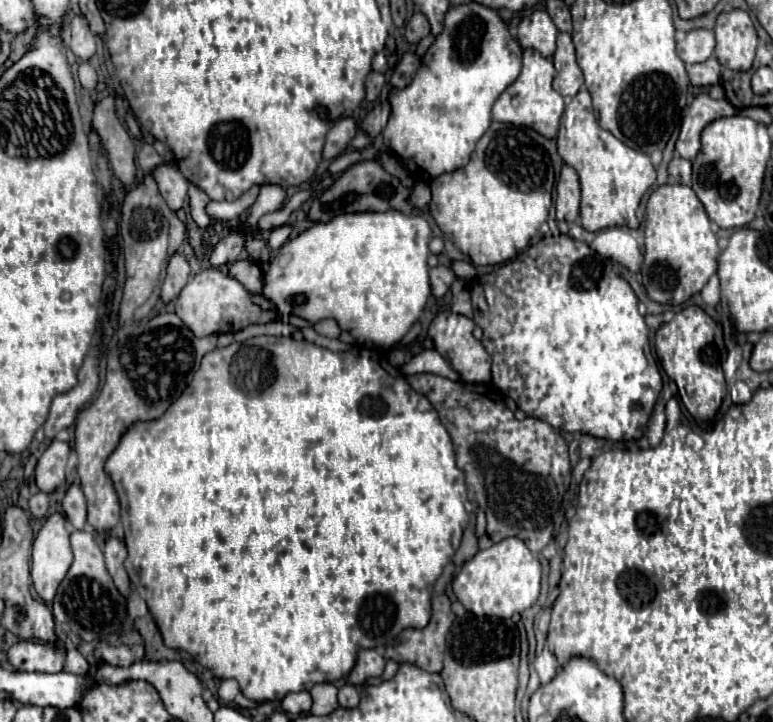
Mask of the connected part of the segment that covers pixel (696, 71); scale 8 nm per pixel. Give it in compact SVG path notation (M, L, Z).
M710 57L702 63L694 63L688 67L688 77L694 87L710 87L720 81L722 65L718 63L716 57Z

